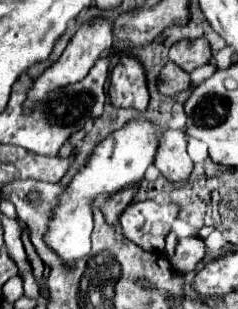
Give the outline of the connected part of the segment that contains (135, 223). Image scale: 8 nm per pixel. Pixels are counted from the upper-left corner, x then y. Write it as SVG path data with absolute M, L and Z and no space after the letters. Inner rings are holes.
M144 200L130 204L120 214L118 224L122 228L122 234L134 244L146 250L162 252L164 238L170 232L170 224L176 216L178 216L176 204L160 206L154 200Z

